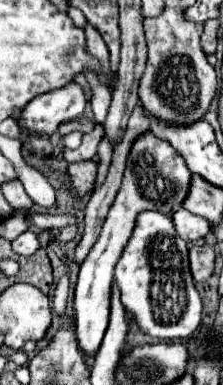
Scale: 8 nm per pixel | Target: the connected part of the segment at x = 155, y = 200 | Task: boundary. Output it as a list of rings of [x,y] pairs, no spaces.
[[[144,133],[142,137],[134,141],[132,151],[128,155],[122,187],[116,195],[116,201],[110,207],[110,213],[104,221],[102,233],[96,245],[90,249],[78,273],[74,311],[76,311],[78,345],[82,347],[84,355],[94,355],[102,343],[104,331],[108,327],[108,317],[110,317],[110,289],[114,283],[114,267],[132,235],[138,213],[146,209],[162,207],[162,213],[166,215],[182,207],[182,201],[186,199],[186,193],[190,191],[190,177],[192,173],[186,161],[182,161],[182,155],[168,141],[152,133]]]

